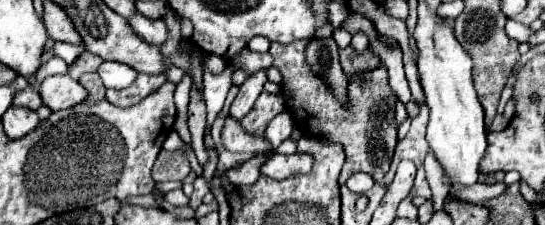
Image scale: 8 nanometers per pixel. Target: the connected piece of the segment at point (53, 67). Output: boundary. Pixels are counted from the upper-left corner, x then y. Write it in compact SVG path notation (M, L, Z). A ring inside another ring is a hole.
M50 58L46 64L42 64L42 70L38 70L34 78L36 78L36 84L40 84L50 74L66 74L66 72L68 72L68 64L62 58Z

